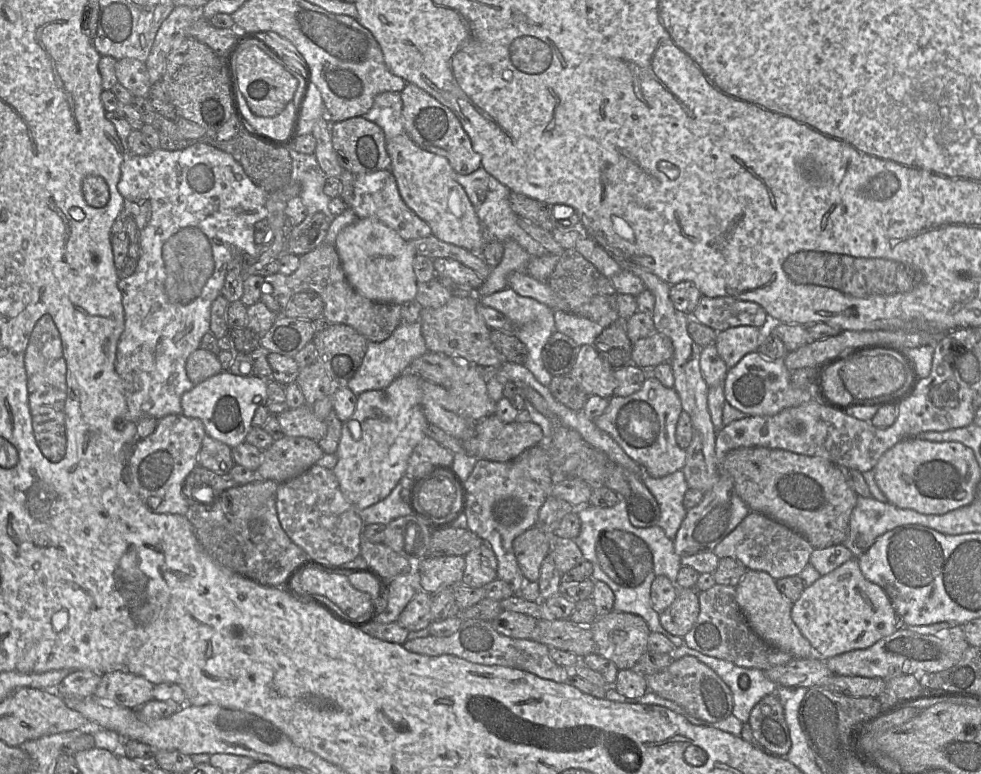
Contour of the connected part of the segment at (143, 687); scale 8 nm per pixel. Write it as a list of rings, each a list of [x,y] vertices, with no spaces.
[[[114,671],[101,676],[94,695],[126,708],[138,709],[153,699],[153,687],[154,684],[142,676]]]

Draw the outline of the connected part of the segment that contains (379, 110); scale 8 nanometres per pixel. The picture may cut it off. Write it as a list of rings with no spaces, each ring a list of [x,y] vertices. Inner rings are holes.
[[[383,92],[377,95],[372,108],[363,117],[383,130],[386,141],[405,134],[402,100],[398,92]]]

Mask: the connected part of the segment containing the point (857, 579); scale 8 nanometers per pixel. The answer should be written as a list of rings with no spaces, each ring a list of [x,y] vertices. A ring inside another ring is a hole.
[[[857,558],[850,559],[807,586],[800,598],[792,604],[791,617],[803,636],[824,659],[851,650],[869,648],[896,631],[896,612],[887,593],[864,577]]]

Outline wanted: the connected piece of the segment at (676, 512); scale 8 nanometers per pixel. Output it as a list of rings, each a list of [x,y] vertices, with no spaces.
[[[676,471],[662,478],[652,478],[643,472],[643,482],[658,503],[658,525],[674,541],[687,512],[683,500],[688,486],[683,471]]]

